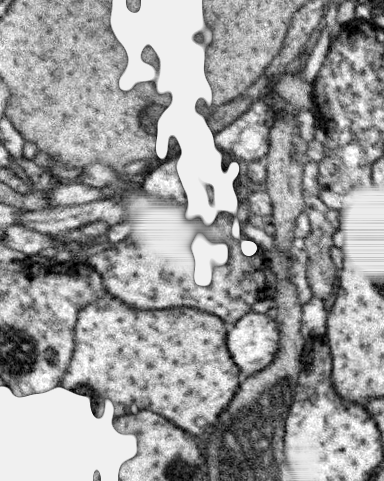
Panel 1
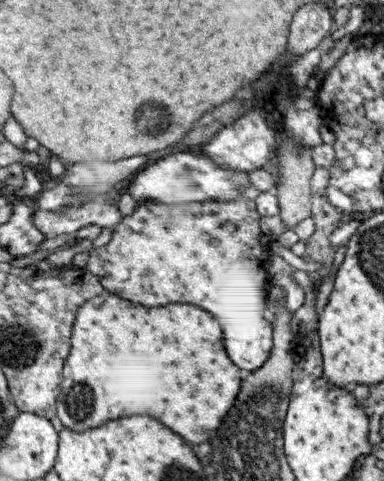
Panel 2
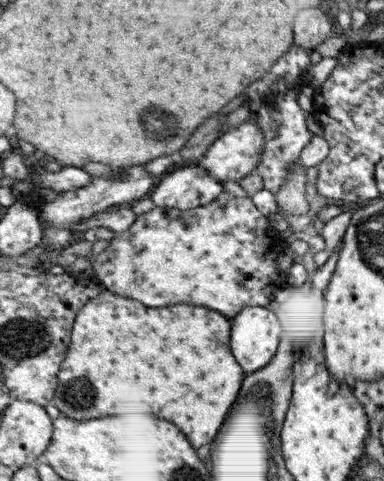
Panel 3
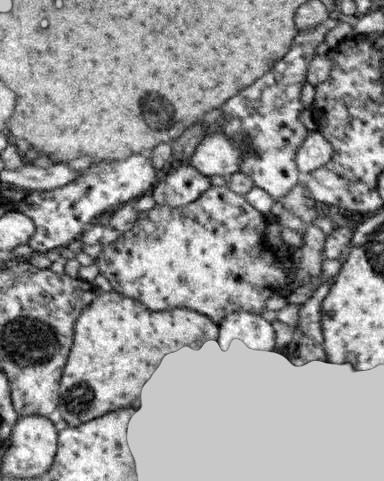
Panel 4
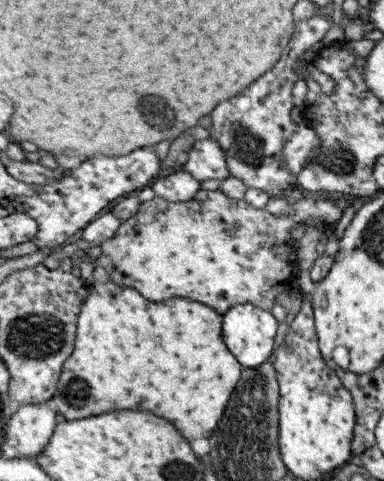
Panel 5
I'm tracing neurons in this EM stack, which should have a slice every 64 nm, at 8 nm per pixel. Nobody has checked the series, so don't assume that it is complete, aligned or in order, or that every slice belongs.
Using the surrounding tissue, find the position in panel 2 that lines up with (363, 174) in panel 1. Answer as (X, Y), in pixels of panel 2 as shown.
(376, 175)

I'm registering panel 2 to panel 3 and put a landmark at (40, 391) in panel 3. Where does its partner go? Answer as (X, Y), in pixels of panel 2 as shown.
(46, 400)

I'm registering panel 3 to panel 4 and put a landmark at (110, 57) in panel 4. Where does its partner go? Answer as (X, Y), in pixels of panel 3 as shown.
(104, 69)

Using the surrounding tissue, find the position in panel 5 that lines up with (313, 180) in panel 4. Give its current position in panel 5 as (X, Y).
(311, 172)

